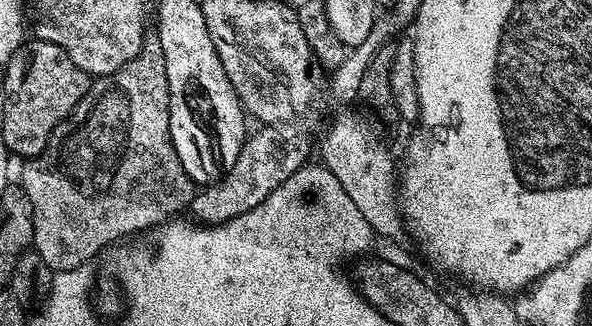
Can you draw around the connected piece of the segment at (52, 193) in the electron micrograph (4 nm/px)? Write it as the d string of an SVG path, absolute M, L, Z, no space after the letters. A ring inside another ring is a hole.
M146 35L144 46L141 47L139 54L135 58L131 58L131 62L127 62L127 66L123 66L119 70L115 70L109 76L96 77L96 79L90 83L87 94L81 99L81 101L79 101L79 103L75 106L75 110L69 115L69 119L66 120L64 124L58 126L55 131L53 131L51 138L47 142L47 146L43 149L43 151L41 151L37 156L28 157L28 159L26 159L22 164L25 165L23 165L21 168L21 177L19 177L19 183L22 190L27 194L27 198L30 199L31 208L34 211L34 234L31 248L32 251L35 251L39 254L39 258L43 258L43 262L47 262L47 266L52 268L54 273L70 272L76 268L86 267L86 265L90 263L88 260L95 259L96 256L99 255L100 252L108 246L108 244L113 244L116 242L116 240L123 239L124 236L133 236L136 234L136 232L145 232L148 230L148 228L155 227L154 229L156 229L158 226L164 225L166 222L180 217L177 215L179 215L180 212L184 210L184 208L186 211L186 209L188 209L193 203L195 185L192 178L187 174L187 170L183 170L183 162L179 162L179 154L175 154L175 146L171 142L171 130L169 129L169 87L167 86L167 58L163 58L163 46L159 42L157 35Z

